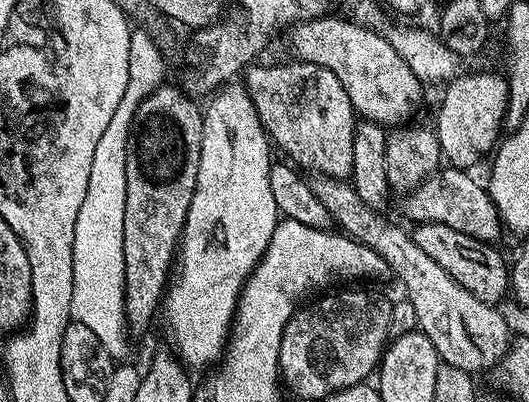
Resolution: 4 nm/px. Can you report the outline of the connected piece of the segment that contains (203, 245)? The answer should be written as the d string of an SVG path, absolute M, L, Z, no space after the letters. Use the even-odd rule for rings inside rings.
M228 83L212 99L208 109L206 105L203 110L198 179L178 246L178 268L162 298L162 317L164 313L164 325L172 340L171 348L181 362L193 370L207 370L223 358L240 293L244 290L253 267L262 259L278 224L274 191L270 191L270 170L274 164L274 158L268 154L270 138L264 131L264 125L260 122L247 89L240 83Z

